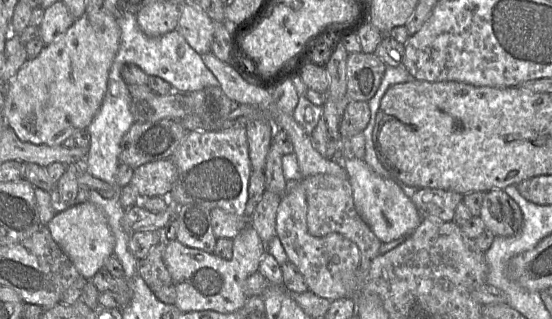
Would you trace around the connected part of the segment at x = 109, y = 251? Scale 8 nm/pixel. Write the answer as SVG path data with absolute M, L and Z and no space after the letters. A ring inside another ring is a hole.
M78 201L68 209L56 213L46 226L53 240L85 279L91 280L103 268L106 259L114 255L115 239L107 217L101 208L89 201Z

